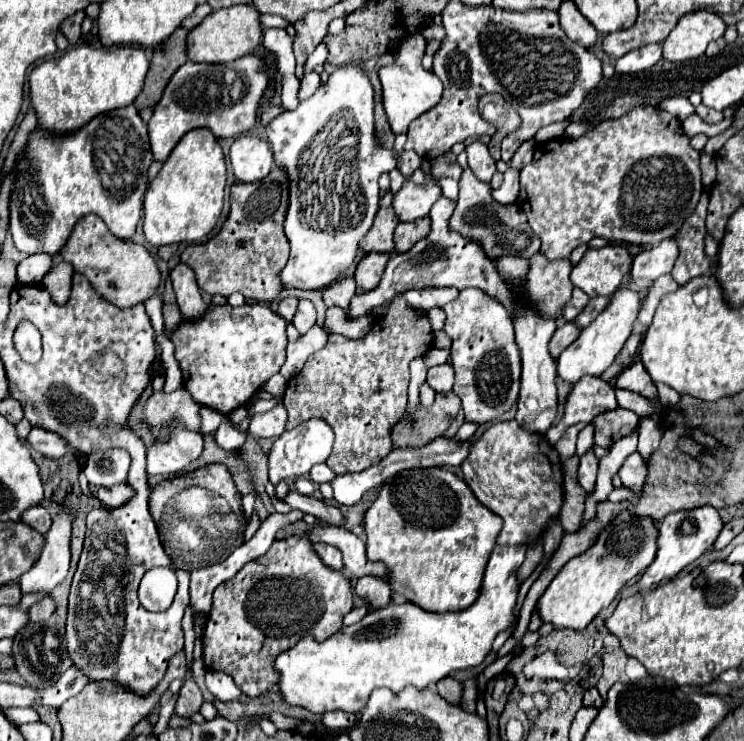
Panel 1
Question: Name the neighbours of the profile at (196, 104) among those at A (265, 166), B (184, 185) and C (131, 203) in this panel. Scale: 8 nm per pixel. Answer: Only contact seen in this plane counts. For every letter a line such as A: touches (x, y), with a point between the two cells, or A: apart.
A: touches (244, 132)
B: touches (188, 132)
C: touches (149, 141)

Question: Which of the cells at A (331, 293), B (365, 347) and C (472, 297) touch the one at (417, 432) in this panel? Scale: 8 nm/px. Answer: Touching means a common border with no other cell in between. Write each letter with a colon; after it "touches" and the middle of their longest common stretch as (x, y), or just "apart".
A: apart
B: touches (390, 432)
C: touches (459, 398)

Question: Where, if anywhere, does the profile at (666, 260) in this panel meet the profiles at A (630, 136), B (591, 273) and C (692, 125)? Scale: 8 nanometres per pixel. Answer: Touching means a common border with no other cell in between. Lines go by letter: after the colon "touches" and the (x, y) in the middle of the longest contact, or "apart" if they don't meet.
A: touches (660, 242)
B: touches (631, 267)
C: apart

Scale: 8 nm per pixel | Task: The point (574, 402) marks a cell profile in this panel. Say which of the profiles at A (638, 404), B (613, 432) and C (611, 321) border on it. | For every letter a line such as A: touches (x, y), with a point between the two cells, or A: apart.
A: touches (615, 396)
B: touches (604, 412)
C: touches (585, 374)

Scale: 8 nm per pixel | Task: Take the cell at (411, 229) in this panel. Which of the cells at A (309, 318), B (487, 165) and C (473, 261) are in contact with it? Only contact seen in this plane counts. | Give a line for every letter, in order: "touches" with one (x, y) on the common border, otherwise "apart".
A: apart
B: apart
C: touches (418, 240)

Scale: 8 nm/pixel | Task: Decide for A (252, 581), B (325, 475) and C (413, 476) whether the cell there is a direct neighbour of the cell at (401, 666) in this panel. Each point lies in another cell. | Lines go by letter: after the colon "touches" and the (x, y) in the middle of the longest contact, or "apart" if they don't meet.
A: touches (295, 644)
B: apart
C: touches (462, 608)

